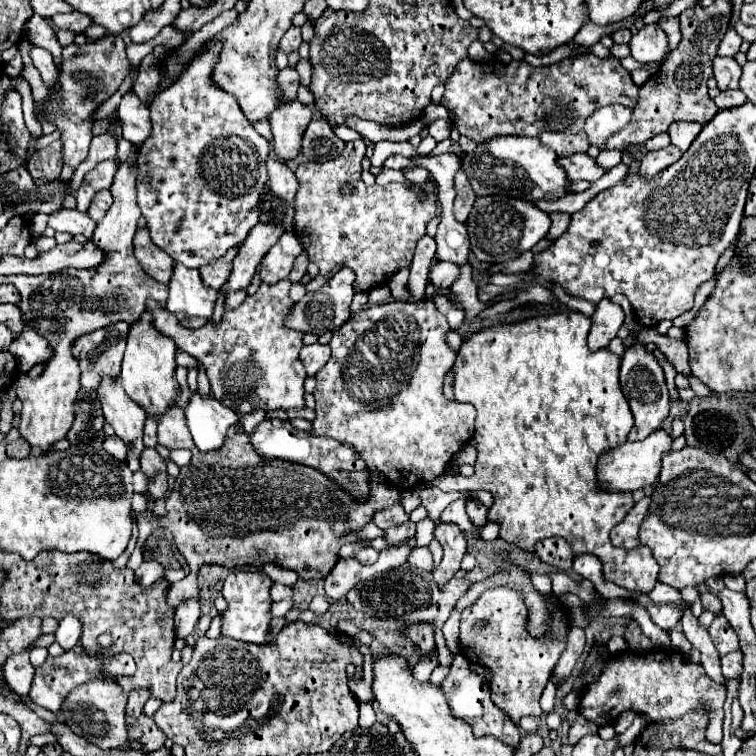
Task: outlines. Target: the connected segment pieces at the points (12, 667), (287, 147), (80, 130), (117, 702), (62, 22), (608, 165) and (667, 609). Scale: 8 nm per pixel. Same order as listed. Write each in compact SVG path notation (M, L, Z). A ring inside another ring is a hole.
M24 649L22 653L16 653L14 657L6 659L4 665L4 677L8 681L8 685L20 693L26 695L32 687L32 679L34 679L34 667L28 661L28 649Z
M290 101L286 105L280 105L272 115L270 115L270 127L272 127L272 149L274 153L290 161L298 157L302 149L302 137L312 119L312 111L306 109L300 101Z
M106 35L98 41L86 41L84 45L70 43L62 49L62 61L58 71L58 81L48 91L50 105L46 107L44 115L36 115L36 119L44 117L60 131L64 163L76 169L88 155L96 109L118 91L118 87L130 73L130 63L126 59L126 43L120 35Z
M86 681L78 685L74 691L66 695L66 701L62 703L66 725L84 737L88 743L96 745L98 749L120 749L128 739L128 725L126 725L126 695L114 681Z
M78 11L64 13L64 15L54 15L52 17L52 25L56 29L68 29L72 33L82 33L90 23L92 23L92 19L88 15L78 13Z
M618 149L618 151L600 151L600 155L596 157L596 161L598 161L598 165L604 169L604 171L608 171L608 169L612 169L614 165L618 165L622 159L622 151Z
M654 603L654 605L648 607L648 613L650 613L652 621L654 621L658 627L670 631L670 629L676 627L678 621L682 619L682 615L684 615L684 605L656 605L656 603Z

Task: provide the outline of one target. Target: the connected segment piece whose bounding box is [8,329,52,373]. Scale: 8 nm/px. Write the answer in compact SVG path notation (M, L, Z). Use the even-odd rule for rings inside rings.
M30 329L22 331L20 339L14 341L8 351L16 357L18 369L22 373L28 373L34 365L44 365L46 357L52 357L50 343L42 337L36 337Z

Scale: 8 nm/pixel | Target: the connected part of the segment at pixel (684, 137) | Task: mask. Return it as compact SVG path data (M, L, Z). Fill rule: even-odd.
M676 121L674 125L670 125L668 133L670 133L670 139L672 139L672 145L680 147L682 151L686 151L692 141L698 137L702 125L698 123L692 123L692 121Z

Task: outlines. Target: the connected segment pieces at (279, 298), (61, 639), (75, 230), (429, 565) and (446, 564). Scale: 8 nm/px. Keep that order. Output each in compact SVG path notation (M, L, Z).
M278 281L276 285L262 283L254 295L248 295L246 301L232 311L226 311L220 321L208 321L200 329L184 329L178 325L178 319L170 315L164 307L148 309L156 329L162 335L172 337L176 347L198 359L208 373L214 399L222 405L234 409L236 413L254 413L258 409L304 409L304 379L306 371L298 359L298 353L304 345L302 333L286 329L284 321L294 307L288 289L290 281Z
M66 615L60 621L60 627L56 629L54 637L56 637L56 643L62 645L64 651L70 651L79 644L81 633L82 624L80 621L76 617L72 617L72 615Z
M60 209L50 215L50 227L54 231L66 231L70 235L82 233L90 239L96 223L86 213L78 213L78 209Z
M416 547L412 553L410 553L410 565L422 569L422 571L432 571L434 569L434 561L432 561L432 553L428 547Z
M440 523L434 535L444 549L444 557L440 565L434 569L432 577L434 577L434 583L442 589L460 569L460 561L466 553L466 537L454 523Z

